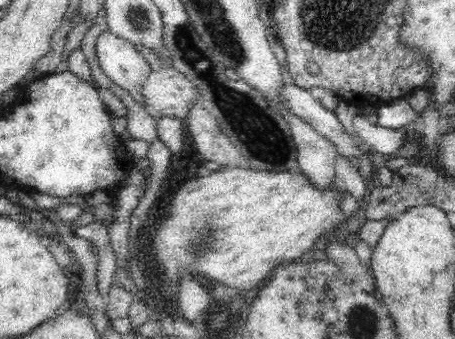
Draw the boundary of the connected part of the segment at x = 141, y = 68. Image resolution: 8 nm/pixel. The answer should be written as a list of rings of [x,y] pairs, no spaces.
[[[106,30],[96,40],[96,58],[102,73],[142,105],[141,89],[152,70],[135,46]]]

